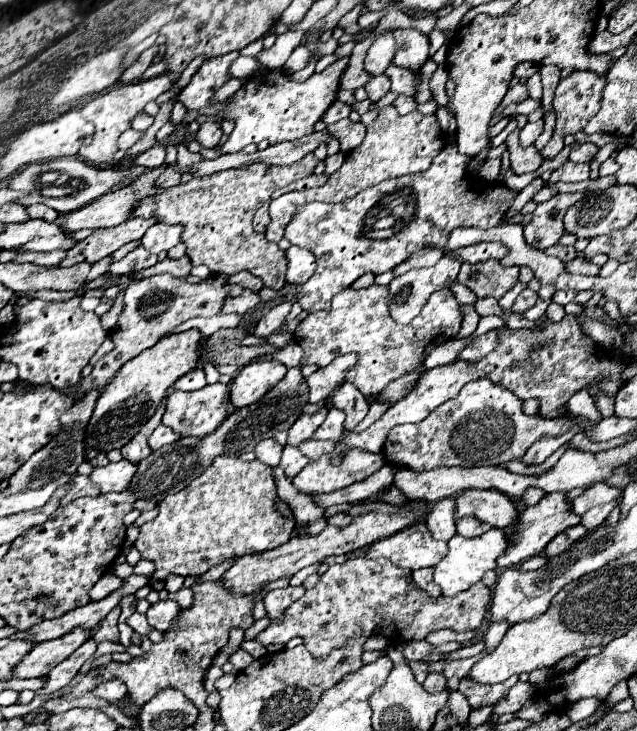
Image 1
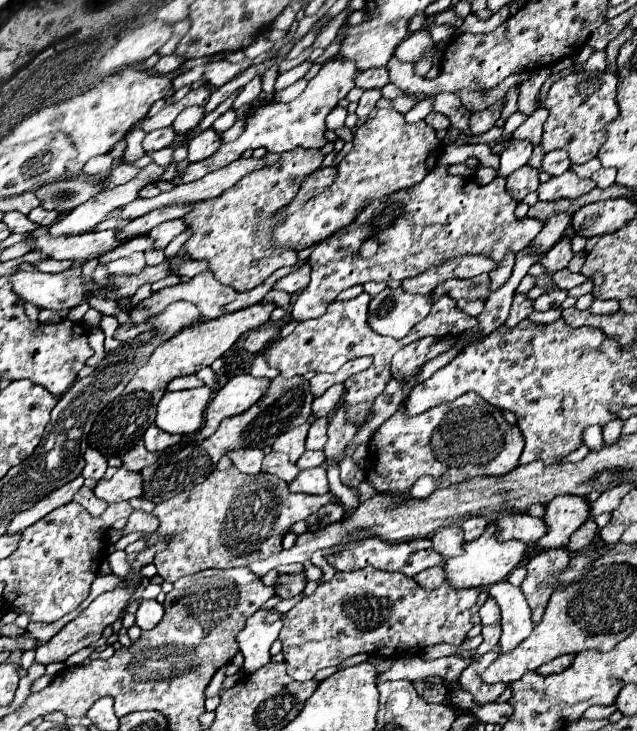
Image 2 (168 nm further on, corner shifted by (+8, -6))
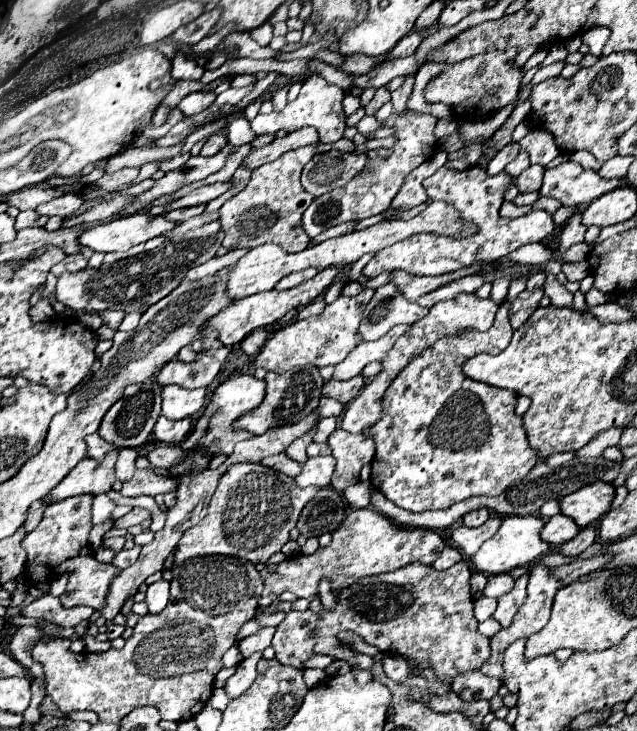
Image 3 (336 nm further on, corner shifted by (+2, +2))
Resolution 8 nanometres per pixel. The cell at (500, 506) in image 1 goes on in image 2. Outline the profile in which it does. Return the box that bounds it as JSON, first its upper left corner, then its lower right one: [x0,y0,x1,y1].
[494,513,546,545]

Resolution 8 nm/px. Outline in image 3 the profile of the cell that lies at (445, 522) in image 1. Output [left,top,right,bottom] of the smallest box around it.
[452,515,502,557]

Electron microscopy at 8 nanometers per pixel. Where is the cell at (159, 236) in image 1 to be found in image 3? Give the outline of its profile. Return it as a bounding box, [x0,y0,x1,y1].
[164,205,206,223]

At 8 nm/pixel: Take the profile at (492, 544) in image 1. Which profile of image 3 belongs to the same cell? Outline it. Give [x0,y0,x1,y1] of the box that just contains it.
[470,515,550,575]

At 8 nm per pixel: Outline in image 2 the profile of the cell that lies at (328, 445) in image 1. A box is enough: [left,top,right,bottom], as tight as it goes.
[298,451,326,469]

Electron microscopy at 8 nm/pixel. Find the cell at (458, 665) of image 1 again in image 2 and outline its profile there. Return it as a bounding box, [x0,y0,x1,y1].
[472,623,500,663]

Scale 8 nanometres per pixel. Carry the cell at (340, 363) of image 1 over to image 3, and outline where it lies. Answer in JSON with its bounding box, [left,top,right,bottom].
[334,325,410,381]

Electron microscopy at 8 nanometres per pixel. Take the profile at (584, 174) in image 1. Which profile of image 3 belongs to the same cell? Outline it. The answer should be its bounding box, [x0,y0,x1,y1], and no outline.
[540,161,620,207]

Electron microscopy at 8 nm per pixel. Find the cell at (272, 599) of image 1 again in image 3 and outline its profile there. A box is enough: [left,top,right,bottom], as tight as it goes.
[224,653,262,699]

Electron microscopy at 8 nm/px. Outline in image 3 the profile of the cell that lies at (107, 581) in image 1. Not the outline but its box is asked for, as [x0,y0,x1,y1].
[49,574,68,597]

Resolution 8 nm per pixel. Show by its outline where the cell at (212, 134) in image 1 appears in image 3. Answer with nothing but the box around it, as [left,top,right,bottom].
[200,133,228,157]

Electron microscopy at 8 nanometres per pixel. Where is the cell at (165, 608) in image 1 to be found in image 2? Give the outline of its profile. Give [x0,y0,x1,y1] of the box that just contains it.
[136,601,164,631]

